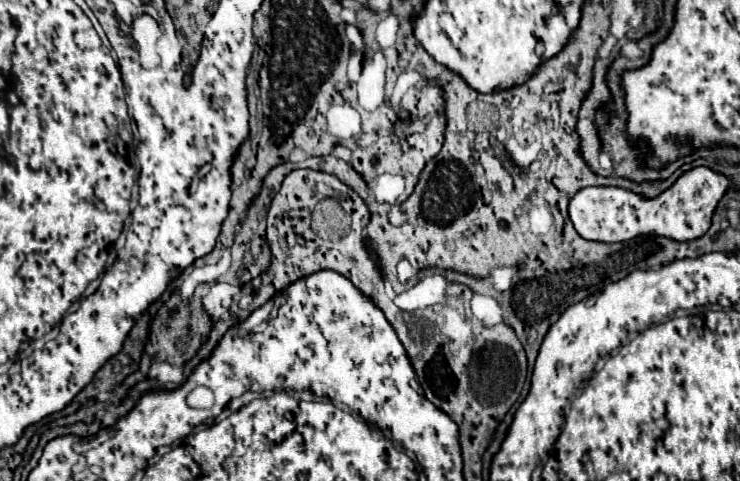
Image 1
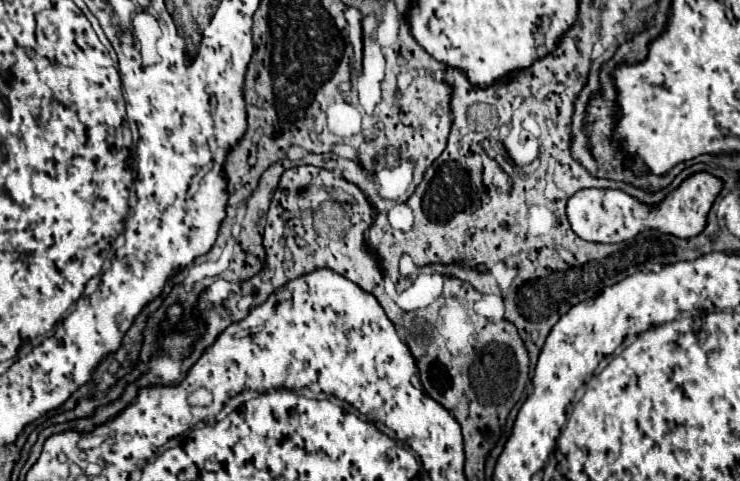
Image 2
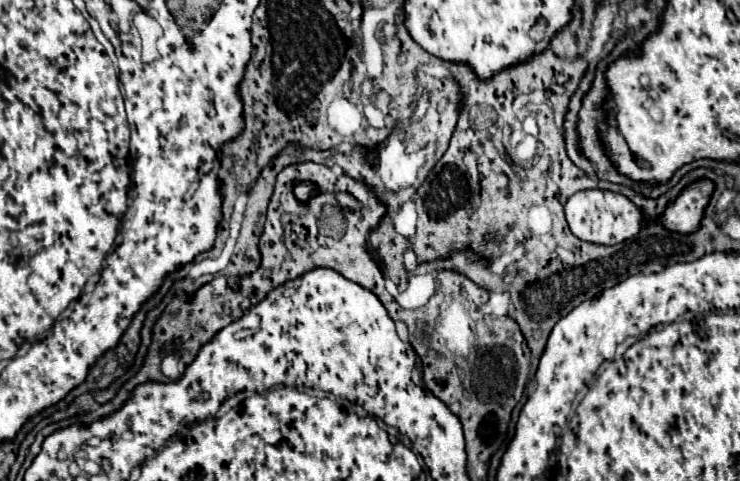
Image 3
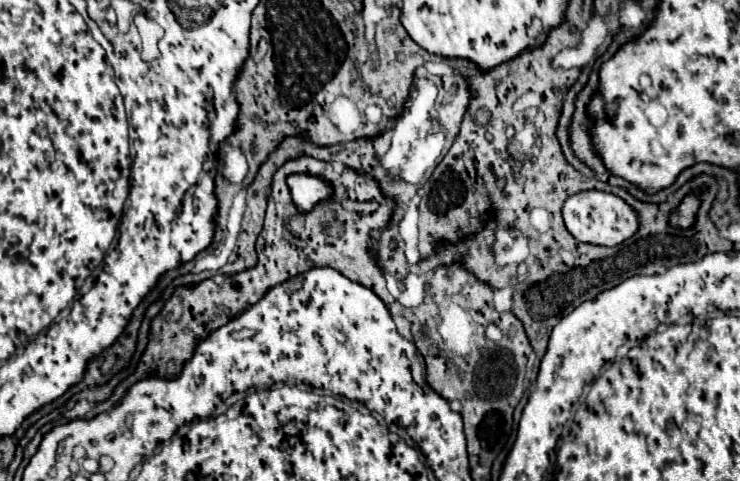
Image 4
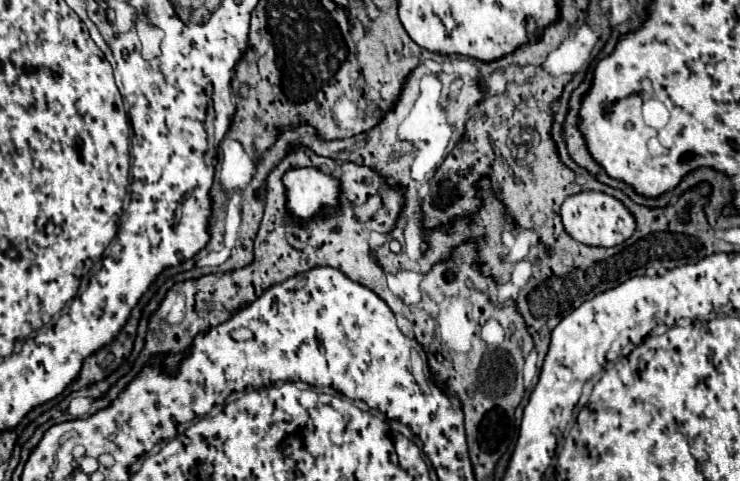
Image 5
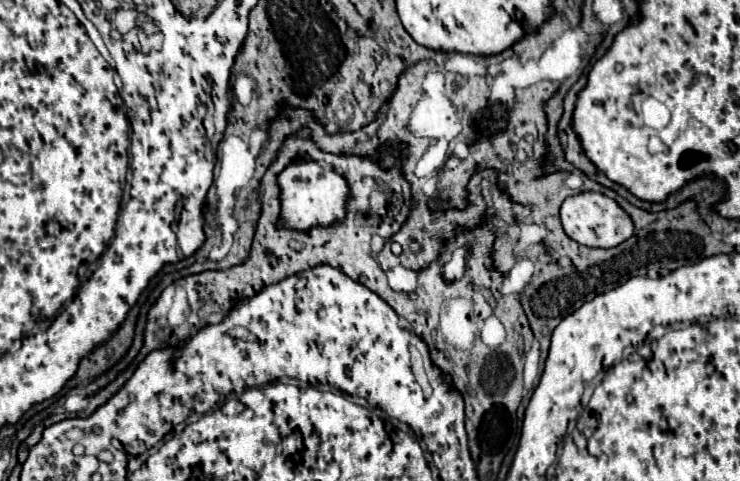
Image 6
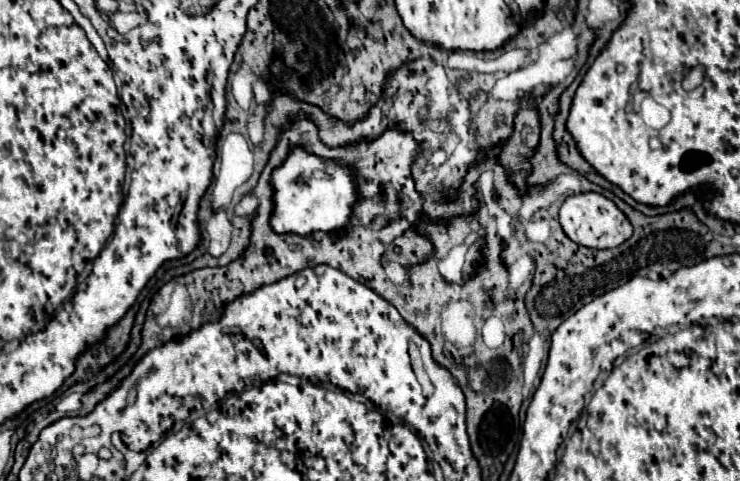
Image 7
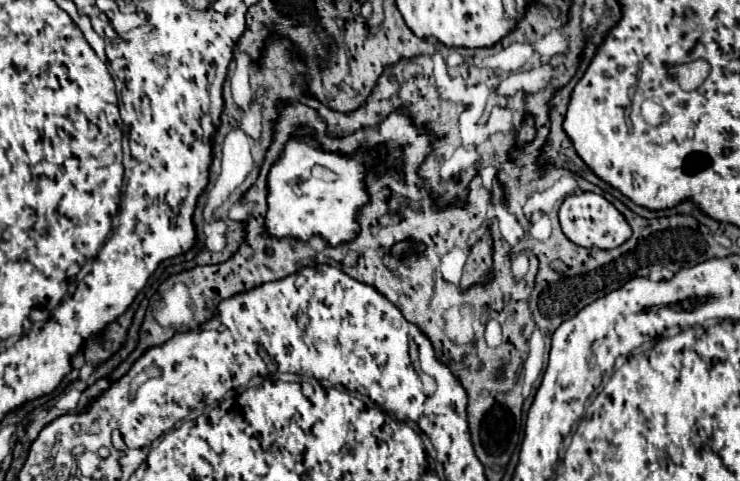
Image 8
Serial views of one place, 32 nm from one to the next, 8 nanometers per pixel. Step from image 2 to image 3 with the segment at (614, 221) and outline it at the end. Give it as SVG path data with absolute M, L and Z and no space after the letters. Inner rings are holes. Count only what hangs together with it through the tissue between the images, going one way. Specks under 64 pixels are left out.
M708 180L696 182L690 188L686 188L676 202L672 202L664 216L660 218L660 224L664 224L664 228L674 230L674 232L694 232L700 226L700 218L702 218L702 210L710 198L714 190L714 184ZM608 190L576 192L574 196L568 198L568 202L564 206L564 214L566 214L568 228L576 238L580 238L584 242L592 242L592 244L604 244L604 246L614 246L614 244L628 240L628 238L636 236L640 232L640 228L644 226L642 212L628 198L608 192Z

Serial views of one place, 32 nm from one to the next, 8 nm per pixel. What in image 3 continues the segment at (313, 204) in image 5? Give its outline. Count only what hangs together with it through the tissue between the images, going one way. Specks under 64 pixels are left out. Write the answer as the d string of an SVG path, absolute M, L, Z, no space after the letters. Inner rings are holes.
M298 180L298 182L292 184L292 190L294 190L296 200L298 200L300 204L304 204L304 206L308 206L308 202L310 202L314 196L320 194L320 192L318 192L318 184L312 182L312 180Z

